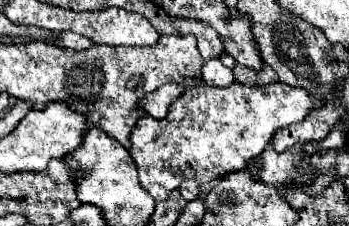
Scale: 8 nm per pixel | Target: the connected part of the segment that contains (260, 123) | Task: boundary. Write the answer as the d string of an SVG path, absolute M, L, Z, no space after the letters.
M234 82L228 90L200 84L184 90L182 98L170 106L168 118L154 120L142 116L130 134L132 146L128 152L138 168L140 184L156 200L166 200L184 180L208 184L246 168L248 160L266 148L278 128L304 120L304 116L320 104L320 100L302 88L282 86L280 82L256 88Z

